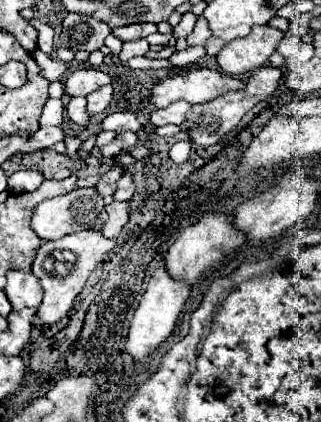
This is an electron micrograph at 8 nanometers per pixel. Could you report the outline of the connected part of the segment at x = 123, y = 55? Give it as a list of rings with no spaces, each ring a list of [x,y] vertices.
[[[134,39],[134,41],[124,41],[122,43],[122,51],[120,51],[120,61],[126,63],[128,59],[132,57],[138,57],[138,55],[146,55],[148,51],[148,41],[146,39]]]

